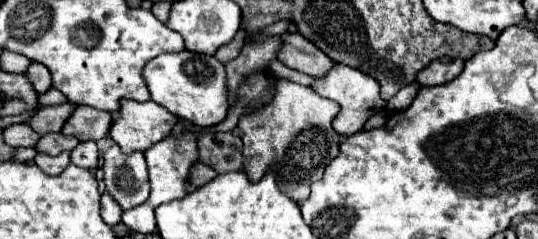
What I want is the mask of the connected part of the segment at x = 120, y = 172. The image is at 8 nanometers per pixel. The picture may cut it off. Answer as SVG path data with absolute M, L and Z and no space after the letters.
M118 144L104 152L104 182L122 210L134 208L150 194L148 168L142 152L124 154Z

